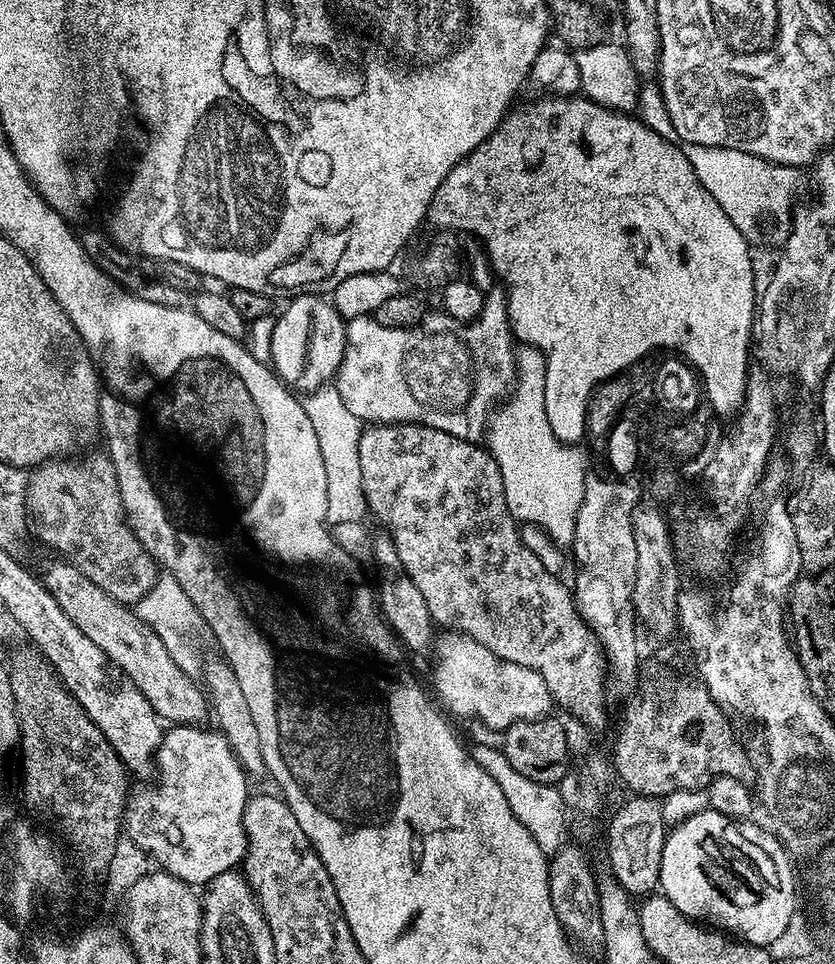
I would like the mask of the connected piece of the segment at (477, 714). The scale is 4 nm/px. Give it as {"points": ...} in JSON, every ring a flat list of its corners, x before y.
{"points":[[451,630,434,644,436,665,432,668,432,684,440,695,439,703,458,716,473,716,488,728,503,730,519,720,547,717,554,701,546,682,532,668,499,660,486,646,474,638]]}

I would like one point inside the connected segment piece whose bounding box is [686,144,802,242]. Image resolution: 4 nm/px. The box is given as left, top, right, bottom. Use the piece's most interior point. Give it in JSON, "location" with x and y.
{"location":[749,188]}

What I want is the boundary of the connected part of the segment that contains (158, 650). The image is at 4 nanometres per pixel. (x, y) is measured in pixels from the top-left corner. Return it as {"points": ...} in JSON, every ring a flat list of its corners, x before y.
{"points":[[66,560,52,562,42,574,47,589,55,598,62,612,75,626,138,686,156,715,174,726,182,724,203,725,208,718,208,698,196,686,196,680,182,671,171,658,170,652,158,637,155,628,149,626,129,605,118,603,97,583,90,581,77,567]]}

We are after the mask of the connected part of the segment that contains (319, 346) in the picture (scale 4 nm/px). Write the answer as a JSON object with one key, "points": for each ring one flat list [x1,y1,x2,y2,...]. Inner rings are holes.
{"points":[[300,294,288,304,284,313,275,317,270,349,271,365,289,388,307,394,329,383,340,369,348,341,346,321,331,299]]}

